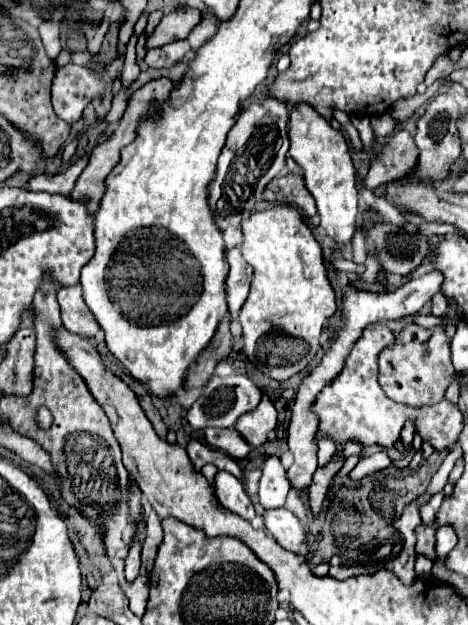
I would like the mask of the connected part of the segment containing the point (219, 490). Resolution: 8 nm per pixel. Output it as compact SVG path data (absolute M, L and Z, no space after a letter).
M217 471L215 475L215 481L213 481L213 489L215 489L215 495L217 495L217 501L227 509L227 511L233 511L235 515L251 521L255 517L255 509L253 509L253 503L249 499L249 495L245 493L243 489L243 483L227 473L227 471Z

